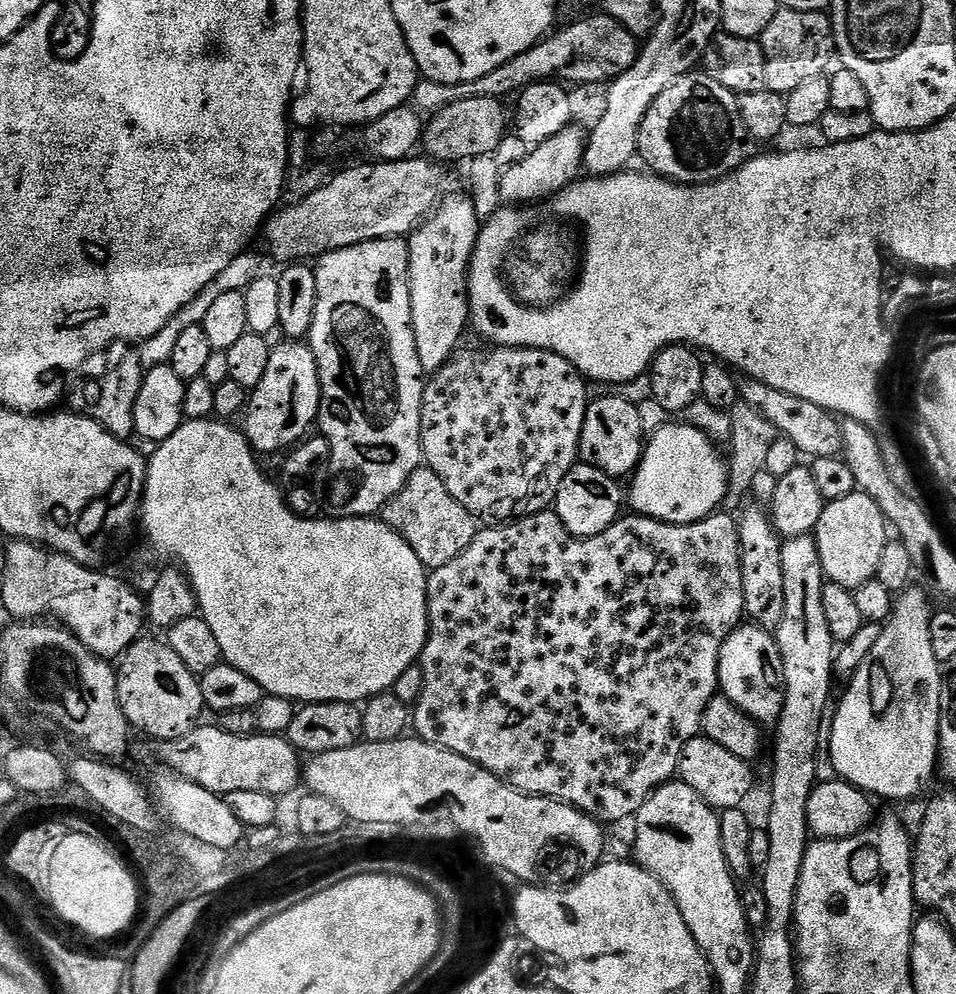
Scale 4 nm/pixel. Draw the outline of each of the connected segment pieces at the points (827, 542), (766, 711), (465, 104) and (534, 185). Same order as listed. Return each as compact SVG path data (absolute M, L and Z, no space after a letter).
M857 490L846 498L825 503L814 535L825 577L831 583L855 590L876 579L878 562L882 562L882 550L886 550L890 543L890 525L884 519L878 502Z
M751 622L741 623L728 635L726 642L720 651L720 682L719 691L726 698L730 698L730 702L734 702L734 706L749 716L752 720L759 722L764 726L775 725L780 718L780 711L784 705L784 678L780 666L780 648L776 645L776 637L769 629L757 628Z
M466 98L446 106L423 125L422 148L436 162L469 162L476 156L491 156L510 128L510 116L504 113L504 106L494 98Z
M569 126L562 129L554 138L537 144L529 151L524 161L504 170L500 179L500 199L505 205L532 206L535 200L547 202L564 191L569 184L575 184L584 167L585 129Z

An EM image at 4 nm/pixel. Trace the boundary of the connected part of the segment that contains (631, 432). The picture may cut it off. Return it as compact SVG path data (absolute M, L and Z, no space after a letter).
M617 396L591 401L580 435L579 463L594 466L613 478L631 477L640 464L646 443L644 420L640 417L640 411L637 405Z

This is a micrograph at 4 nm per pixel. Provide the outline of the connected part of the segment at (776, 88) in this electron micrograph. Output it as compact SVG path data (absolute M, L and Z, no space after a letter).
M781 8L774 18L770 18L770 26L766 26L758 39L766 58L766 88L769 92L787 94L798 90L802 82L821 79L833 67L832 60L834 64L837 55L832 17L827 11Z

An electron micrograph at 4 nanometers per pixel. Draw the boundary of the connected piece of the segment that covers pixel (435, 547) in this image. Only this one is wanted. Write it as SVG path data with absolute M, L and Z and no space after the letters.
M427 466L416 468L414 474L410 474L406 486L402 486L400 493L384 505L382 519L406 541L410 550L414 550L414 554L418 554L418 562L422 562L428 570L445 568L447 564L454 562L454 558L458 558L458 554L462 554L462 550L470 546L478 531L478 521L470 514L470 510L466 510L462 502L453 498L450 490L446 490L442 483L442 478L438 478L438 474L434 474L434 470Z

